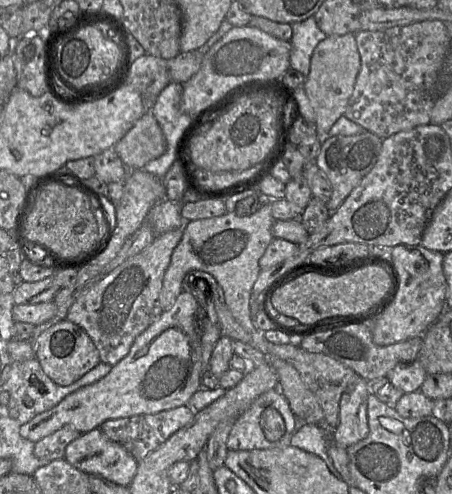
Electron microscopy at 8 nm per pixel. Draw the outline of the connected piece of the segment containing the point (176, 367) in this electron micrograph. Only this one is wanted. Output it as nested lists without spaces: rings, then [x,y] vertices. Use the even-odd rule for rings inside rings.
[[[182,291],[173,306],[163,311],[160,317],[137,337],[127,356],[112,366],[105,377],[68,395],[52,409],[36,415],[20,427],[20,436],[36,443],[62,428],[72,428],[83,434],[99,428],[107,420],[156,414],[188,405],[193,394],[202,387],[200,331],[197,328],[198,310],[199,306],[194,295]]]

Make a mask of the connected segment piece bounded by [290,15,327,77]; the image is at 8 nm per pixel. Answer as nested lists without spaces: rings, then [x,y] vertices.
[[[314,15],[291,25],[293,33],[290,40],[290,68],[307,77],[314,49],[327,36],[317,26]]]

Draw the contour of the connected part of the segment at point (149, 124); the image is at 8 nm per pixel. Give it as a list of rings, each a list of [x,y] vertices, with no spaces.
[[[146,111],[113,149],[129,170],[139,170],[164,154],[167,142],[152,112]]]

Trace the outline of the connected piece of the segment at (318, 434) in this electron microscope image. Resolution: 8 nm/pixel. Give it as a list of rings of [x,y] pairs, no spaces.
[[[325,423],[322,426],[305,424],[293,434],[290,445],[319,456],[326,463],[330,472],[335,477],[340,478],[328,454],[332,432],[333,430],[327,427]]]

